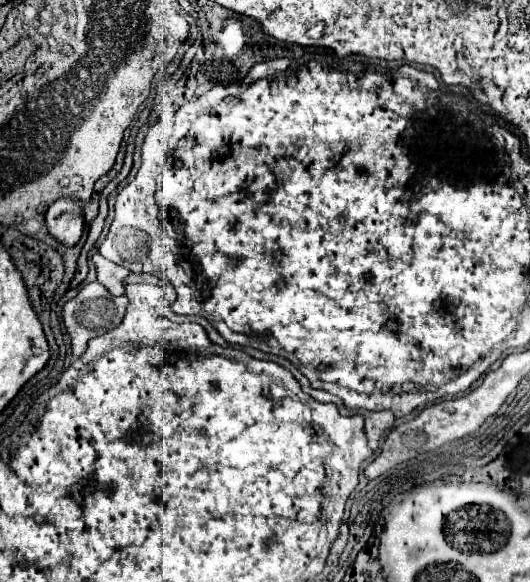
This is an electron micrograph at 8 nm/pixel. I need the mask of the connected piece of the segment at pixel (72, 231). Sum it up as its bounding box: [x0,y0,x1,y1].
[46,199,84,247]

